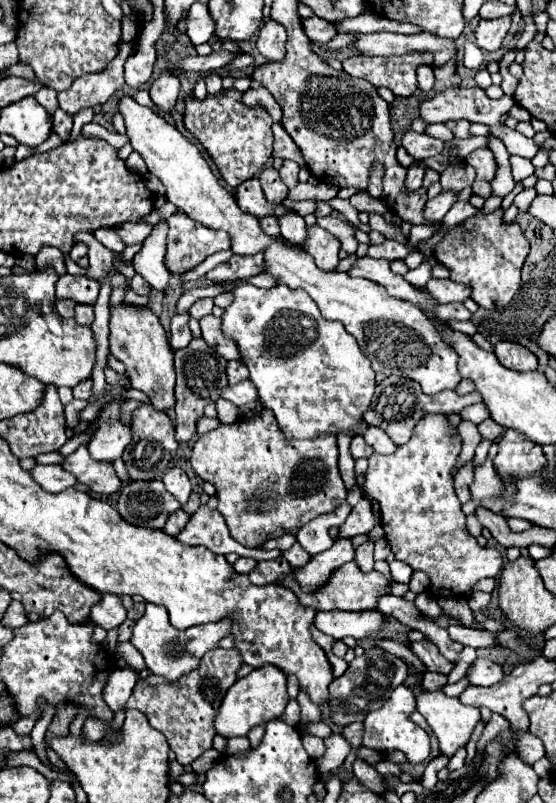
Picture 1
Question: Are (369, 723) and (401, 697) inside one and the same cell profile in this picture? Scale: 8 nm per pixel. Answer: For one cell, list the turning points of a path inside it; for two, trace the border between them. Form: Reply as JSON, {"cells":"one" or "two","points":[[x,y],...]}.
{"cells":"one","points":[[388,716]]}

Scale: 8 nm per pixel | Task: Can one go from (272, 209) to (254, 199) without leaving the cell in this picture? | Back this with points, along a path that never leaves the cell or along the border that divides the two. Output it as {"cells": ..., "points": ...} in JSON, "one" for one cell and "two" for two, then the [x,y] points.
{"cells":"one","points":[[261,208]]}

